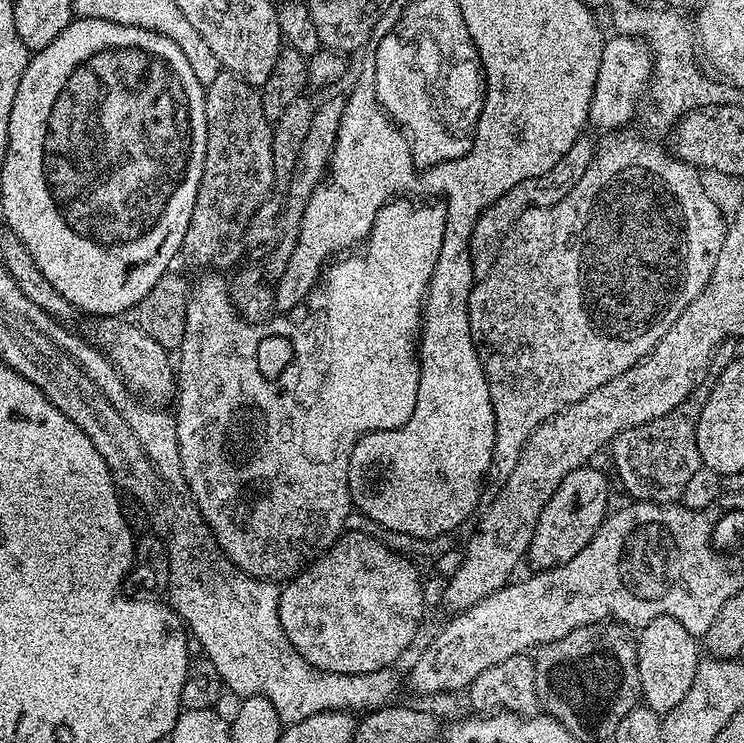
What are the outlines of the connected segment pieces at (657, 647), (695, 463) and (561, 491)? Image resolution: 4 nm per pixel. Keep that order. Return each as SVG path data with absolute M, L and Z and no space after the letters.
M663 616L654 618L654 622L639 629L636 649L643 703L661 714L674 710L674 706L686 698L690 682L694 682L694 670L698 670L698 662L702 659L702 648L697 637L692 636L682 622Z
M677 410L669 416L642 426L634 426L612 439L612 464L620 474L631 499L650 504L671 504L679 501L686 482L702 466L697 444L697 422L693 413Z
M585 466L566 474L566 478L562 478L562 486L558 486L550 502L546 502L526 557L527 563L533 564L533 569L556 568L559 564L570 562L570 558L574 558L578 550L585 548L590 538L594 538L594 534L600 529L600 523L610 511L608 480L598 469L592 467Z

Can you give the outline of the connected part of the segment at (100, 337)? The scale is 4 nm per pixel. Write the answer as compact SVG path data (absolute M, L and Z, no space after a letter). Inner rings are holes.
M123 315L97 316L91 321L92 336L95 347L103 350L120 377L137 397L151 402L156 406L164 406L173 399L178 388L178 376L174 371L174 360L169 349L163 348L146 330L132 323ZM96 339L96 340L95 340Z

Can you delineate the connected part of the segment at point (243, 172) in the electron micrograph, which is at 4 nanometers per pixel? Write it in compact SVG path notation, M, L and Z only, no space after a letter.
M222 70L218 74L218 78L214 78L212 84L207 85L204 93L204 105L206 106L206 158L204 159L204 172L200 175L200 185L198 186L198 194L194 202L194 214L190 214L190 226L186 230L186 238L184 239L183 255L188 255L188 260L192 264L197 264L200 268L232 268L245 259L244 235L249 226L257 219L261 208L269 203L268 195L273 195L276 187L276 175L274 174L274 142L272 141L272 125L273 121L266 118L264 113L264 101L261 93L257 91L253 85L247 84L240 76L236 76L233 72Z

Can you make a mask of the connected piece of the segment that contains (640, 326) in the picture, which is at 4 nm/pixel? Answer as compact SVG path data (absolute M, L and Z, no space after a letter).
M613 130L601 135L598 147L592 157L592 165L578 178L574 190L562 198L554 206L545 208L527 208L522 215L516 217L516 225L504 237L498 250L498 258L494 258L494 266L490 266L490 274L476 282L469 294L468 314L472 340L476 344L476 353L484 367L484 373L490 386L490 402L493 403L496 433L494 434L494 454L492 468L500 478L510 474L514 466L518 466L520 452L524 443L534 434L534 430L542 422L546 422L554 414L558 414L566 406L586 398L590 390L598 390L610 378L630 370L660 341L662 334L674 326L678 314L686 310L686 306L704 288L710 274L714 274L714 262L718 262L718 250L724 245L726 231L726 216L720 213L718 205L712 201L712 196L704 192L704 184L700 181L701 173L695 165L678 159L669 154L660 144L651 144L644 136L639 136L633 130Z

